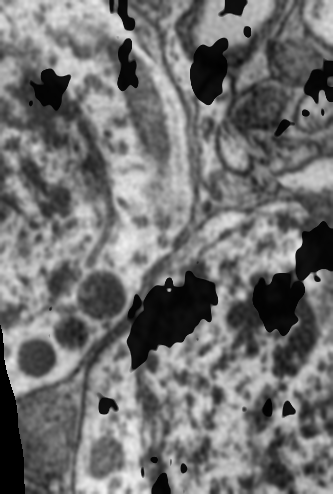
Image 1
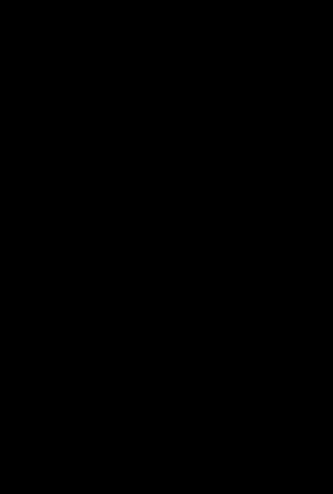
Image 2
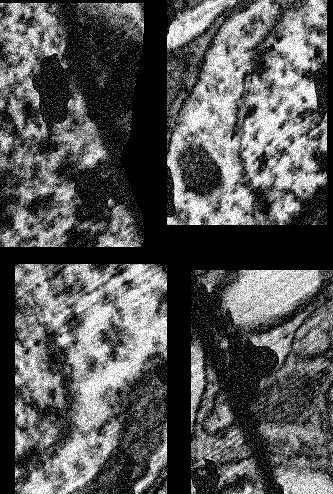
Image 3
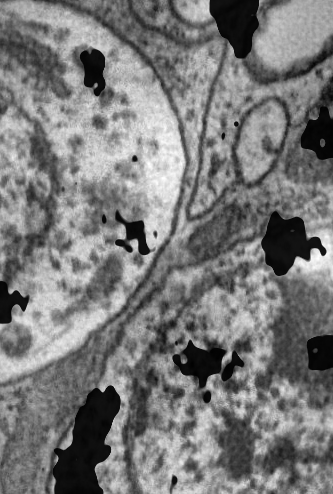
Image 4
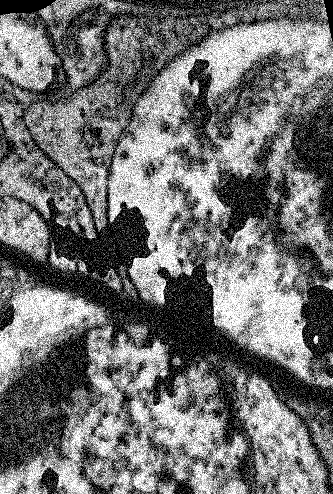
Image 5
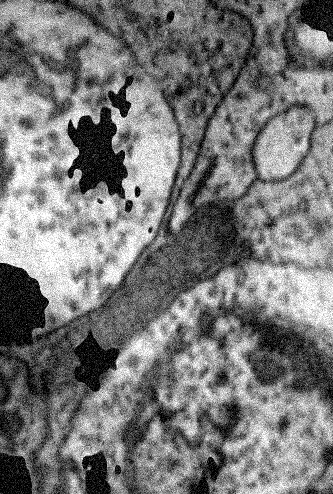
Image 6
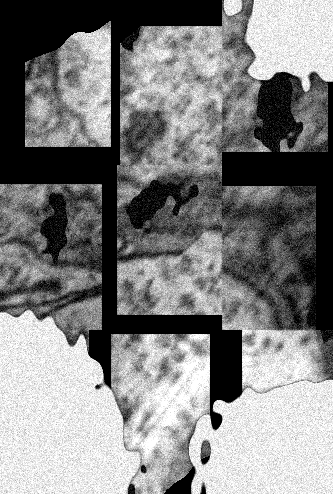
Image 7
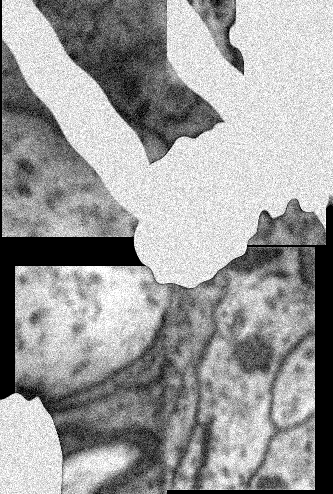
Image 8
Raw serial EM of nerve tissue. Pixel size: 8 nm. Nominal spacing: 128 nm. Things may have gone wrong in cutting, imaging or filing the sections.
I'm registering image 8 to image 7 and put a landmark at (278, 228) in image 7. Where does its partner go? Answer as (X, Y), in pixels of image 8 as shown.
(116, 454)

